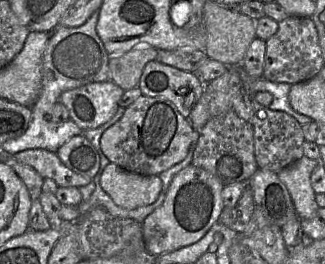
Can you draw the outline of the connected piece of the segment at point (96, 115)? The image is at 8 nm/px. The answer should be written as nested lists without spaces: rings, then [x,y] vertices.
[[[108,80],[64,91],[59,101],[67,108],[70,120],[87,131],[103,125],[115,115],[123,93],[121,87]]]

